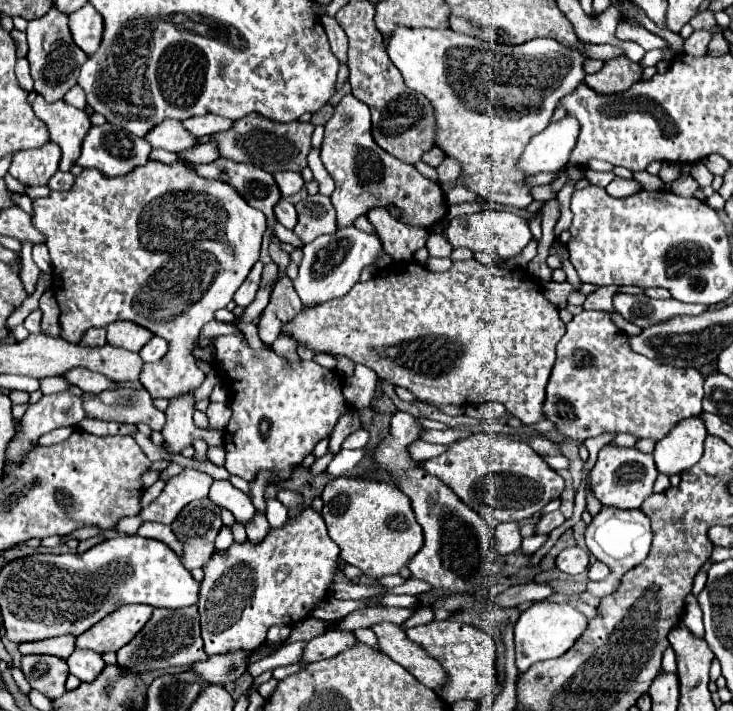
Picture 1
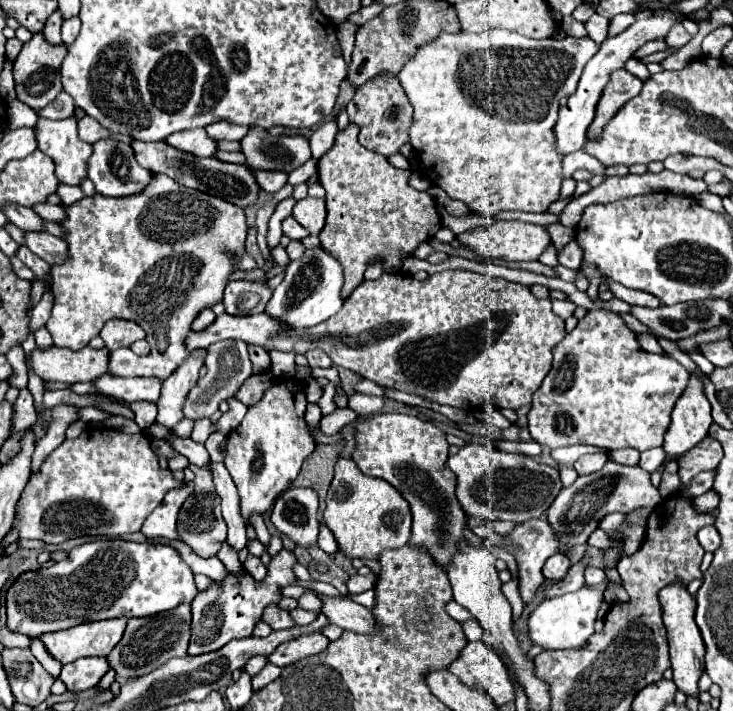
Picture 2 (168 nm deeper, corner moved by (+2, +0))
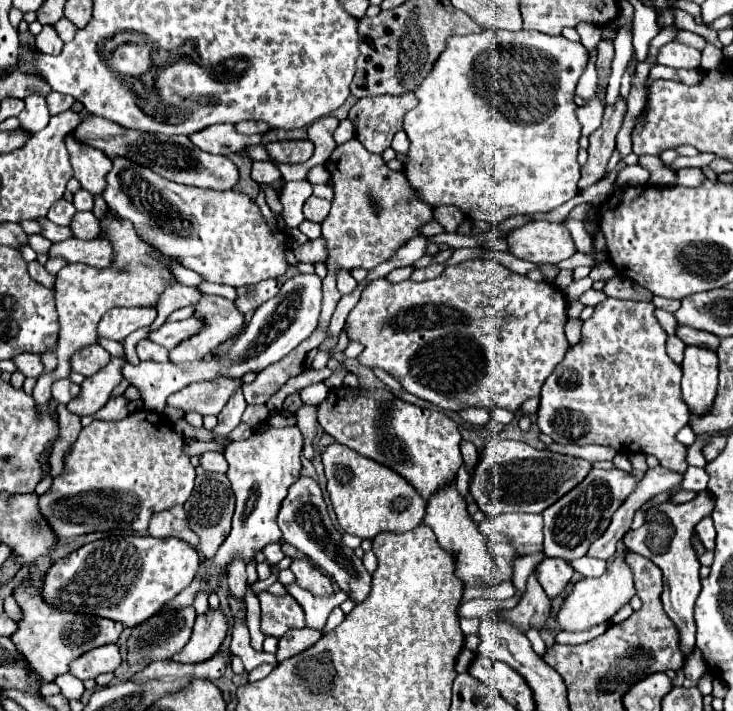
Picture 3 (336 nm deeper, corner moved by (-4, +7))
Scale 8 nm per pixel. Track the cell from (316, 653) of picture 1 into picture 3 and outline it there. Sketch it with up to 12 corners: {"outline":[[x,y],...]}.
{"outline":[[291,629],[279,639],[277,661],[285,661],[323,637],[317,629]]}

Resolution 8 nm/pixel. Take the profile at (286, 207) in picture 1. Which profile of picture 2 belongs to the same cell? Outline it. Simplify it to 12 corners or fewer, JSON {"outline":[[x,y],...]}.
{"outline":[[291,216],[283,220],[283,232],[291,240],[303,240],[305,228]]}

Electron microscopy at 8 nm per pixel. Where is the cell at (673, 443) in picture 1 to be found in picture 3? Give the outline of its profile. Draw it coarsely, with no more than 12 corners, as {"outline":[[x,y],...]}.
{"outline":[[687,347],[681,395],[693,417],[711,411],[717,355]]}

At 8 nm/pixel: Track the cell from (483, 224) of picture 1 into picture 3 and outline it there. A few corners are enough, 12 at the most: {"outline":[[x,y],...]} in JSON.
{"outline":[[531,221],[507,233],[509,253],[559,263],[575,253],[561,223]]}

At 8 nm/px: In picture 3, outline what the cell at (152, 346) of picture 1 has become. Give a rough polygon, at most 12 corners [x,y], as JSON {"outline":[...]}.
{"outline":[[151,339],[137,343],[141,361],[169,361],[169,351]]}

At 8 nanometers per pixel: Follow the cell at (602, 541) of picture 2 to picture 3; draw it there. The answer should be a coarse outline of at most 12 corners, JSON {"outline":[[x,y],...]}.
{"outline":[[701,491],[681,505],[653,507],[623,545],[663,571],[661,601],[679,629],[695,649],[701,593],[691,531],[715,499]]}

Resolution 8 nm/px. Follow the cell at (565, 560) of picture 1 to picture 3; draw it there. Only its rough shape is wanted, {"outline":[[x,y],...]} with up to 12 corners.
{"outline":[[545,557],[539,583],[553,599],[571,581],[573,569],[563,559]]}

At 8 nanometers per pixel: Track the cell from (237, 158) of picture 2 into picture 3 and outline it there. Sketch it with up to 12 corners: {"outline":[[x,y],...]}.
{"outline":[[266,184],[264,189],[266,202],[271,210],[280,216],[283,206],[276,190]]}

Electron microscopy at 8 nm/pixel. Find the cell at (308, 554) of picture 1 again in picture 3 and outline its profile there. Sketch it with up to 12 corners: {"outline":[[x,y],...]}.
{"outline":[[223,609],[197,617],[187,647],[173,659],[201,663],[227,637]]}

